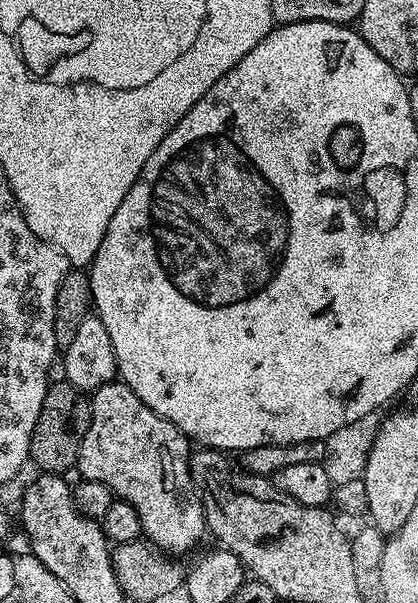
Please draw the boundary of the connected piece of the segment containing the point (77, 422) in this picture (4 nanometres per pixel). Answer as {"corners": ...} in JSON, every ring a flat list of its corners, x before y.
{"corners":[[66,380,52,381,41,404,41,416,37,416,37,424,33,428,30,461,36,462,40,471,57,475,72,469,78,463,79,449,90,423,91,404,88,395]]}

